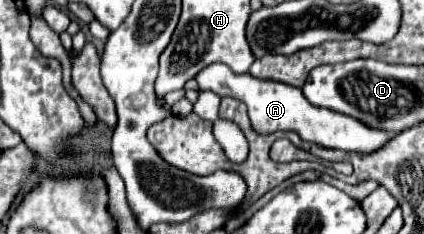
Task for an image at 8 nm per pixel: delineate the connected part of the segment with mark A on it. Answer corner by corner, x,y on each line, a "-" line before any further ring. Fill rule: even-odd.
222,63
204,67
196,75
196,81
198,81
200,89
208,89
208,91
214,91
218,95
228,95
228,97
236,97
236,99
244,101
246,107
248,107
248,117
250,117
252,129
258,135
270,135
270,133
276,133
276,131
292,129
304,141
318,143
318,145
324,147
358,151
358,153
378,149
378,147
382,147
382,143
386,143
390,139
384,131
368,129
366,125
358,123
356,119
350,119
348,115
338,115
336,111
326,111
322,107
314,107
312,103
308,103
308,99
302,95
302,89
298,89
298,87
256,79
250,73
234,75

